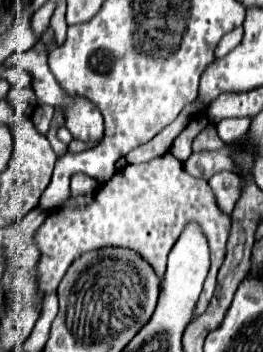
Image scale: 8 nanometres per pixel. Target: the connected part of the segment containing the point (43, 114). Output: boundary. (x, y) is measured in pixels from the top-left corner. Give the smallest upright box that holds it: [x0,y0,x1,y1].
[32,105,54,134]

